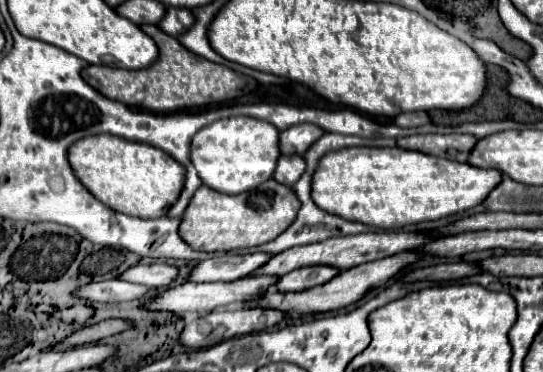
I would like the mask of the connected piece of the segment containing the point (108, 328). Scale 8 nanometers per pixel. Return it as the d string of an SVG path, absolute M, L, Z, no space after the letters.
M109 319L109 321L103 321L103 323L97 323L97 325L91 325L91 327L83 327L75 333L71 333L69 337L61 339L55 347L55 351L65 351L65 349L71 349L71 347L77 347L77 345L87 345L87 343L93 343L93 341L99 341L103 337L109 337L113 333L119 333L123 329L129 329L129 321L121 321L121 319Z

